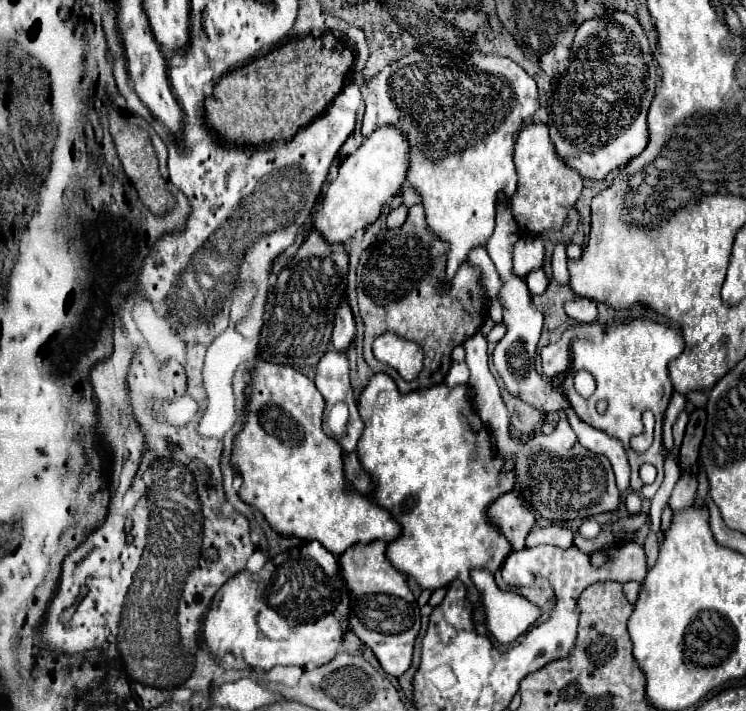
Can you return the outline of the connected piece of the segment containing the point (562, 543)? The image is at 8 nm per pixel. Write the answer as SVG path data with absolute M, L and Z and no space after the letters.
M549 525L549 527L535 527L527 537L527 547L535 545L555 545L555 547L569 547L573 545L573 531L565 525Z

